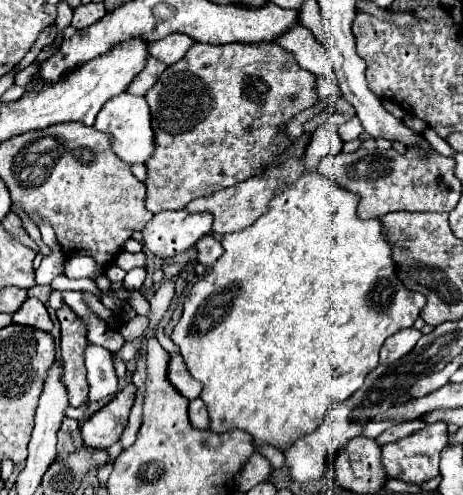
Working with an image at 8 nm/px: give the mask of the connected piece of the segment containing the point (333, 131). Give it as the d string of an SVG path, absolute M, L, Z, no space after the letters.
M322 124L310 138L310 144L304 152L304 158L310 160L320 160L324 156L332 156L342 152L342 140L338 136L338 128L334 124Z

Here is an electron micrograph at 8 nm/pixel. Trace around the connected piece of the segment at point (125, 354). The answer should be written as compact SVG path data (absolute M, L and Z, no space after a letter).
M138 338L138 340L132 340L132 342L124 342L124 346L120 348L120 352L116 352L116 356L122 358L124 362L134 360L134 358L138 356L140 348L142 348L142 340L144 340L144 338Z

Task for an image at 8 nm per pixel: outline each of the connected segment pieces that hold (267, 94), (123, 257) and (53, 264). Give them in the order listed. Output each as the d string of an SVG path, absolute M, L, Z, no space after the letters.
M196 42L182 60L168 66L160 80L146 92L156 134L156 150L146 162L146 208L154 214L162 210L180 210L190 200L210 196L216 190L252 178L270 166L278 150L280 128L296 114L318 102L314 74L302 70L294 56L274 42L262 44L200 44Z
M120 252L116 258L116 266L122 270L132 270L132 268L146 268L146 256L144 254L130 254L130 252Z
M52 250L48 256L42 258L42 264L36 272L36 284L44 286L50 284L56 276L60 276L64 270L64 254L60 250Z

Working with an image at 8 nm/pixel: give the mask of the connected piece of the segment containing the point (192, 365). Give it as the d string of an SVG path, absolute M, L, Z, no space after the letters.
M308 170L292 186L282 188L270 200L268 212L260 220L256 220L250 228L244 228L234 234L226 234L222 240L224 254L220 256L216 266L210 270L210 274L206 274L202 280L192 284L192 288L188 290L184 298L184 314L172 332L172 340L178 346L190 376L202 382L204 386L200 398L206 402L212 432L222 434L238 428L252 436L256 448L270 444L280 452L286 450L292 440L298 440L304 434L314 432L326 418L326 412L332 404L348 400L362 386L364 376L368 376L378 366L378 352L384 340L402 328L410 328L414 320L420 316L426 298L422 298L422 294L418 292L408 290L398 280L392 262L392 248L382 234L382 224L378 220L360 220L356 216L356 206L358 200L354 194L346 192L344 188L338 188L336 184L330 184L330 180L320 176L318 172Z

